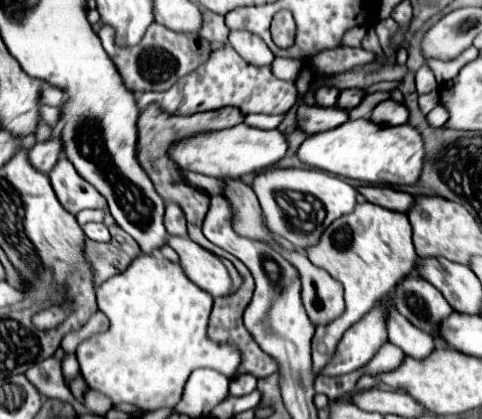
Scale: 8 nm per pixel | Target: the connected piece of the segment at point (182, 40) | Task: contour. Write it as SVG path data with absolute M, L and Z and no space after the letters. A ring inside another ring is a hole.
M153 23L143 35L143 39L139 41L139 45L133 45L133 47L117 45L115 29L109 25L103 25L99 29L99 35L105 51L109 51L109 57L117 65L125 81L125 87L129 91L167 91L177 79L195 71L211 55L211 45L205 37L193 35L193 33L175 33L159 23ZM139 53L141 53L141 71L139 71Z

